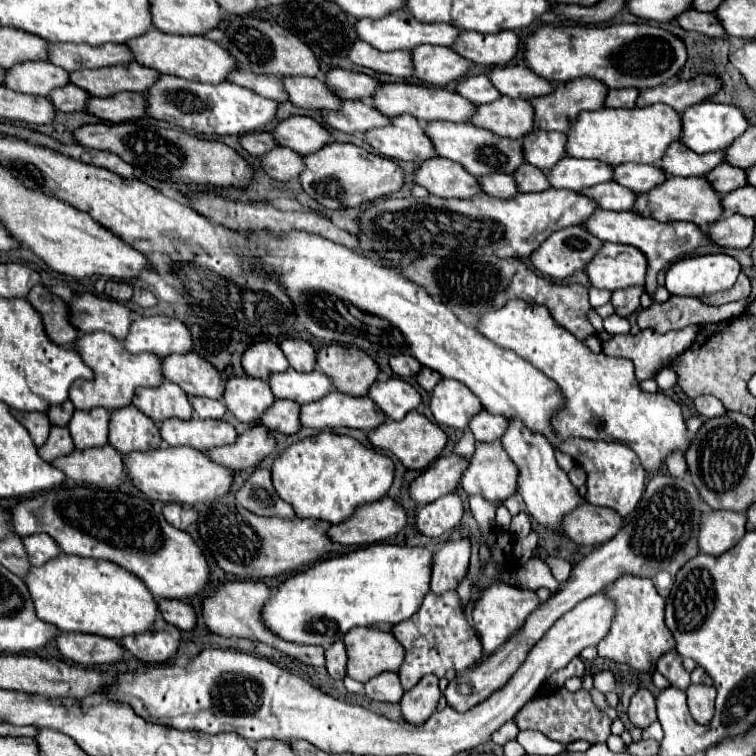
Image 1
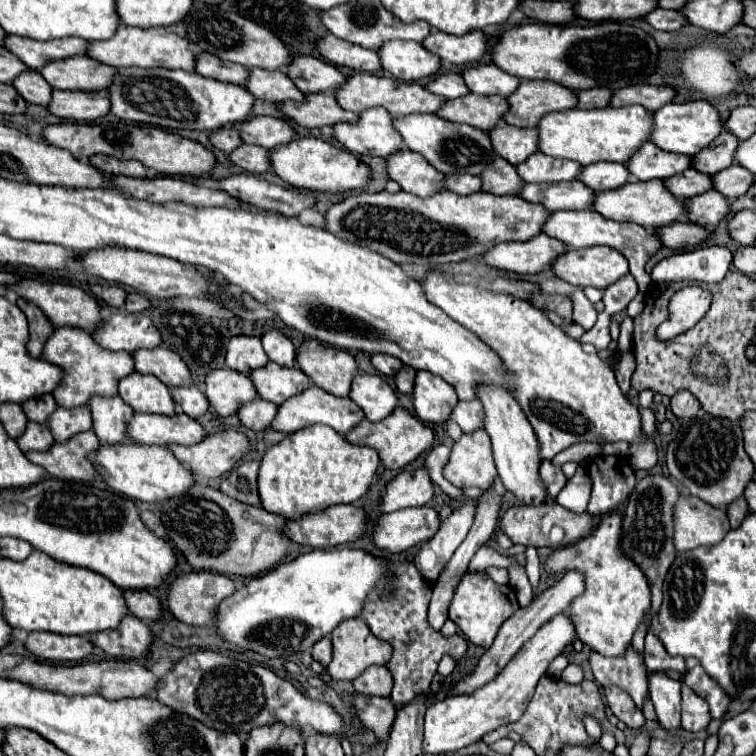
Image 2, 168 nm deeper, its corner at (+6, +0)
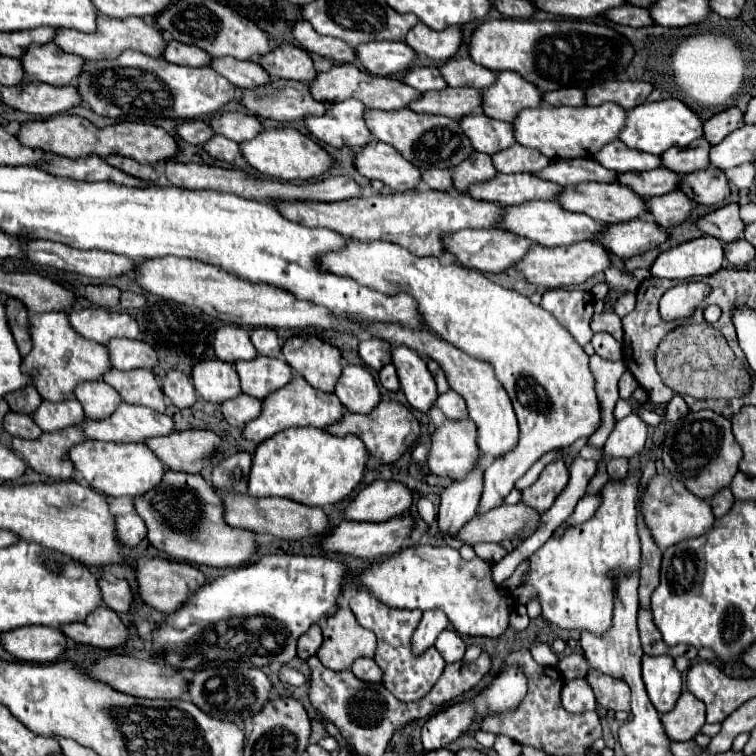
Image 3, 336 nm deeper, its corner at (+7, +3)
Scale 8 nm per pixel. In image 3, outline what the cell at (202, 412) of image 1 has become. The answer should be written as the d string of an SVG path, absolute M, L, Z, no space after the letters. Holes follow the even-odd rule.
M168 371L162 379L162 391L178 409L192 407L196 401L196 389L182 371Z

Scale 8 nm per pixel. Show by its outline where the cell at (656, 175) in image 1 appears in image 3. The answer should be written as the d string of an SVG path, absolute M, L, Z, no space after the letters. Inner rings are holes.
M592 157L584 159L554 159L544 171L538 171L534 175L540 175L540 179L548 179L552 183L576 185L586 181L598 181L598 183L614 183L616 171L610 171L596 163Z

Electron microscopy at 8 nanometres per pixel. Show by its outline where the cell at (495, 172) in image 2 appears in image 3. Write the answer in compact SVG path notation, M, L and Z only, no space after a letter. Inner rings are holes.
M474 153L472 159L464 159L464 163L460 163L460 167L452 167L450 171L452 171L454 187L460 191L472 183L482 183L496 175L492 159L486 153Z

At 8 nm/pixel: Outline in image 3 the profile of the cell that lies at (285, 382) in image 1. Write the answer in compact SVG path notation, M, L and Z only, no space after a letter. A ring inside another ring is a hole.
M254 357L252 361L234 363L242 393L264 399L272 391L284 387L292 379L292 369L282 357Z

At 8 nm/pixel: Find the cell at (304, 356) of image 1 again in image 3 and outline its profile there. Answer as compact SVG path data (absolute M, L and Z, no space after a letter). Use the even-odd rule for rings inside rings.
M256 327L250 331L250 341L256 347L258 355L266 355L266 357L278 357L280 355L280 341L274 329L266 329L266 327Z

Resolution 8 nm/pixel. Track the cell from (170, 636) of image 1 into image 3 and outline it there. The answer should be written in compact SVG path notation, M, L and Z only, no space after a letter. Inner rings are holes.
M104 605L92 611L92 615L84 619L84 623L72 623L72 627L60 627L60 631L78 643L94 645L100 649L120 647L124 645L128 635L128 629L120 621L120 617Z

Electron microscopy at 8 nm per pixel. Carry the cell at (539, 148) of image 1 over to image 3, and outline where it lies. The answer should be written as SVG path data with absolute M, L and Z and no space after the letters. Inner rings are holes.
M484 113L466 115L458 123L460 123L460 129L472 141L472 147L476 151L480 151L480 153L492 155L494 151L506 149L506 147L510 147L510 145L516 143L510 123L490 119Z

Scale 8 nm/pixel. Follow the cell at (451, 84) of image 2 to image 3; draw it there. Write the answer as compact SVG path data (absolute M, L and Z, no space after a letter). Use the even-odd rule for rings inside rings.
M412 67L404 79L402 79L406 85L414 87L416 91L420 93L426 93L426 91L440 91L446 87L446 81L440 77L438 69L436 67Z

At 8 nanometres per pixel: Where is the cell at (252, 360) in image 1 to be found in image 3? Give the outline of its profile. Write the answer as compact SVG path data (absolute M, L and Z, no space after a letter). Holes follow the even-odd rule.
M224 325L214 333L212 343L216 357L226 363L236 363L238 359L254 359L256 349L250 341L250 333L236 325Z

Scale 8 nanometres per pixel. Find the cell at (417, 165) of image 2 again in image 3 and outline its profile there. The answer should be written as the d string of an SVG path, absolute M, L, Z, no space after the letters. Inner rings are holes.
M372 141L364 145L354 157L354 167L362 177L378 179L396 193L416 189L420 185L420 171L394 147L388 147L388 143Z

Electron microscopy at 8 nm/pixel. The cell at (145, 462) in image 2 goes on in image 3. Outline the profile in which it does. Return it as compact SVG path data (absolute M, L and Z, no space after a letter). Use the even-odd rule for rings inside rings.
M86 439L74 445L68 451L72 457L74 469L82 475L82 479L98 493L112 497L138 497L156 487L164 475L164 465L160 459L144 447L144 443L104 443Z

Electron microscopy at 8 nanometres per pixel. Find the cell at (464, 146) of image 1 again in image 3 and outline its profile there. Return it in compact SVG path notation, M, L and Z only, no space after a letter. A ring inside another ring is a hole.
M368 109L364 113L364 121L368 123L368 131L372 131L374 139L392 145L396 151L400 151L400 155L404 155L404 159L408 159L412 165L416 165L422 171L428 167L440 167L440 169L456 167L474 153L458 121L450 117L414 113L410 109L394 109L394 111Z

